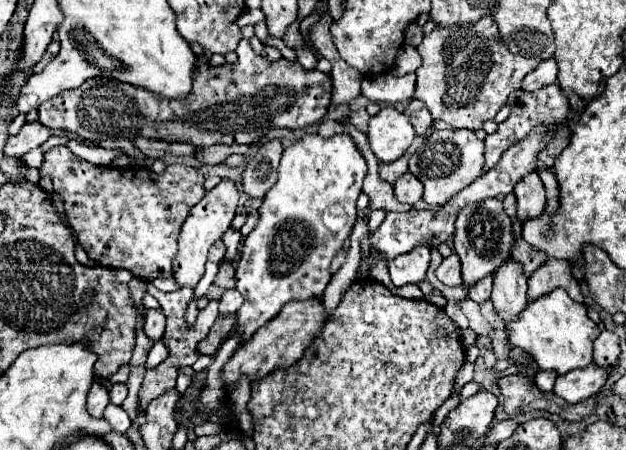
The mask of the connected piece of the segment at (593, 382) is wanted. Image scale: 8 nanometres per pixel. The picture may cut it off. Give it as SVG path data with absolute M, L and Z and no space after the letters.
M592 363L592 367L584 367L578 371L570 371L566 375L558 375L554 393L574 405L574 403L580 403L580 401L596 395L604 387L606 379L608 379L606 369L596 367Z

